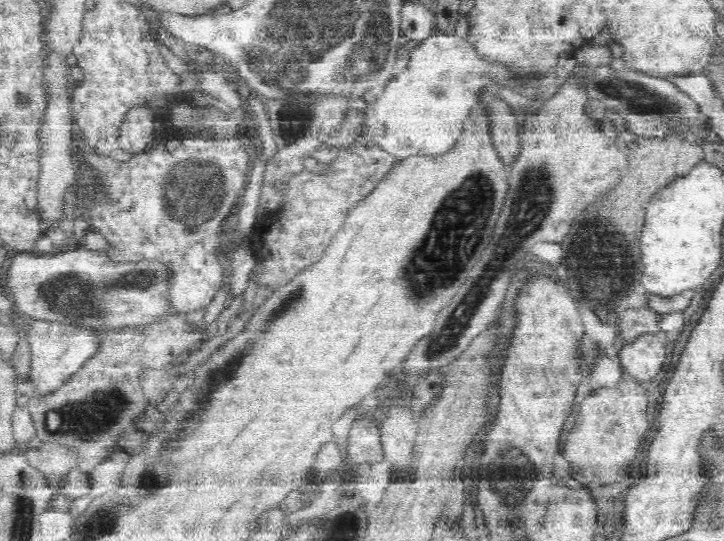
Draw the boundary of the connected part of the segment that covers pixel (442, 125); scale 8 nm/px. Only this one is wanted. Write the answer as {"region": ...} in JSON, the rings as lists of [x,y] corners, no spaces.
{"region":[[[438,30],[426,41],[419,42],[409,57],[407,68],[365,110],[365,138],[369,137],[398,158],[440,156],[456,146],[462,136],[462,120],[477,103],[477,92],[482,87],[493,87],[498,82],[534,99],[540,84],[540,80],[522,87],[506,83],[503,68],[484,62],[467,40]]]}

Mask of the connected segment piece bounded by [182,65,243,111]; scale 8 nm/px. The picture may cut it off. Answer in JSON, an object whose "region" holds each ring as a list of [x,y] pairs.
{"region":[[[199,65],[198,68],[202,70],[202,82],[194,82],[188,77],[183,79],[182,87],[185,88],[186,92],[195,93],[196,88],[201,88],[207,92],[210,98],[217,98],[223,100],[228,105],[230,105],[234,111],[238,110],[241,106],[242,99],[240,95],[236,94],[236,90],[232,90],[232,82],[226,82],[226,78],[220,69],[216,71],[207,71],[206,68],[202,65]]]}

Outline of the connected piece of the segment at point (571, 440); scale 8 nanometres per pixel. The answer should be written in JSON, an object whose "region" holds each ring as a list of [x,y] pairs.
{"region":[[[624,380],[612,386],[612,388],[599,388],[598,392],[594,392],[592,396],[588,396],[578,410],[578,418],[576,418],[576,426],[572,426],[572,430],[566,434],[564,442],[562,442],[562,458],[566,460],[566,478],[572,482],[580,482],[580,484],[616,484],[628,479],[630,474],[630,464],[639,457],[642,450],[642,440],[648,432],[646,426],[646,392],[642,388],[647,386],[637,380]]]}

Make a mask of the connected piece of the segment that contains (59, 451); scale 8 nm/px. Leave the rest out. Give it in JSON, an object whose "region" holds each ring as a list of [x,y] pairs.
{"region":[[[43,444],[39,449],[30,448],[24,456],[30,460],[35,468],[44,472],[44,475],[48,477],[50,486],[55,488],[61,484],[58,478],[66,477],[68,470],[76,466],[76,459],[78,458],[76,452],[46,444]]]}

